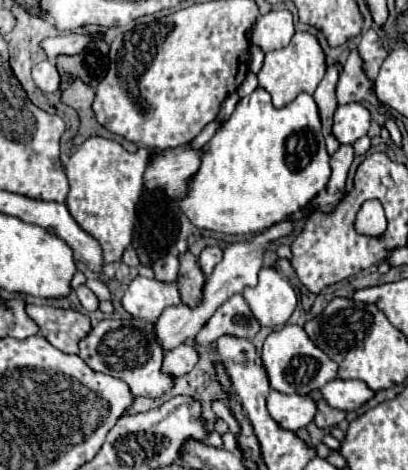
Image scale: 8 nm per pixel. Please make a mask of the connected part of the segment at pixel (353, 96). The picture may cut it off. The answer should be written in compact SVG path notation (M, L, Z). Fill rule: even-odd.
M353 49L349 53L349 57L343 65L343 73L341 73L339 83L337 83L337 101L339 101L339 105L351 103L351 101L367 101L383 115L387 115L387 111L389 111L377 99L377 95L373 91L373 83L363 71L363 61L361 61L357 49Z

